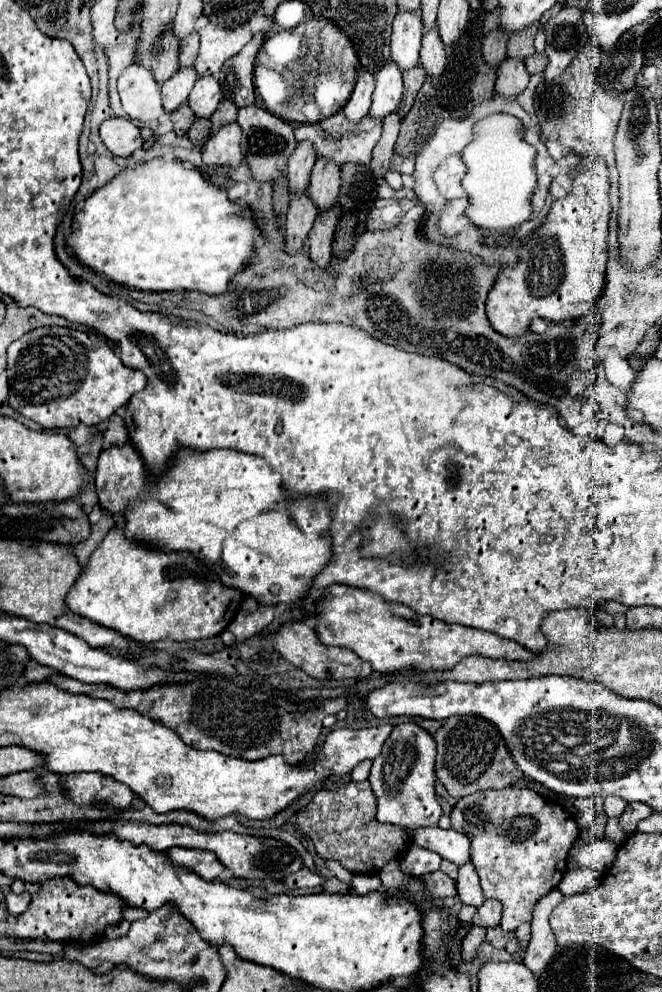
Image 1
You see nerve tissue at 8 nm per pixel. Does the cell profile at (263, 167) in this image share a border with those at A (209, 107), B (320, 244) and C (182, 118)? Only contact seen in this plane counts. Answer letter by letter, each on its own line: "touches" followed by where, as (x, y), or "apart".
A: apart
B: apart
C: apart

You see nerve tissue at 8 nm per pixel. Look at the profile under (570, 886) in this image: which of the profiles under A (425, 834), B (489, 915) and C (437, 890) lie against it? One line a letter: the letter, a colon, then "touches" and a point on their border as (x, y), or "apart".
A: apart
B: apart
C: apart

